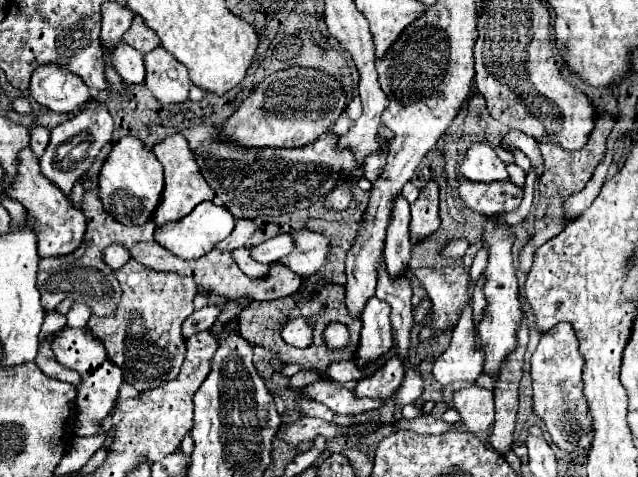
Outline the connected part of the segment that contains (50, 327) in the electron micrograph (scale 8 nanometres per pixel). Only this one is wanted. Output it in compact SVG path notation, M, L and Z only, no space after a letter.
M56 310L47 312L44 323L39 334L39 341L42 342L46 337L57 332L66 325L66 316L58 313Z

